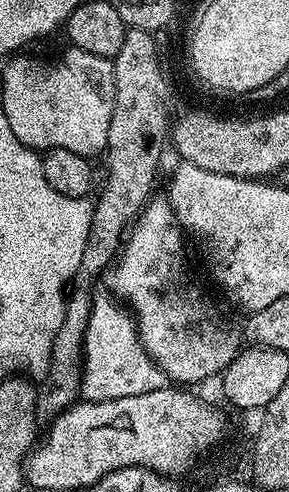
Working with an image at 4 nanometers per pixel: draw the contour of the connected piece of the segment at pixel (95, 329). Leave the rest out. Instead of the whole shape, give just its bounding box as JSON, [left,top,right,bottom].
[82,298,167,397]

